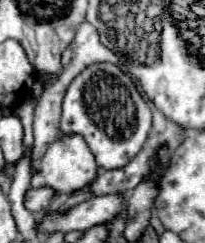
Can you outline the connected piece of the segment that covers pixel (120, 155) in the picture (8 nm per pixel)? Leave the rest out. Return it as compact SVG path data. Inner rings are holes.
M97 63L85 69L81 75L75 77L75 81L69 85L65 99L63 99L63 115L61 115L61 133L63 135L81 135L91 153L97 159L97 165L103 169L117 169L125 167L143 147L147 141L147 135L151 131L151 109L135 89L133 81L117 67L109 63Z

